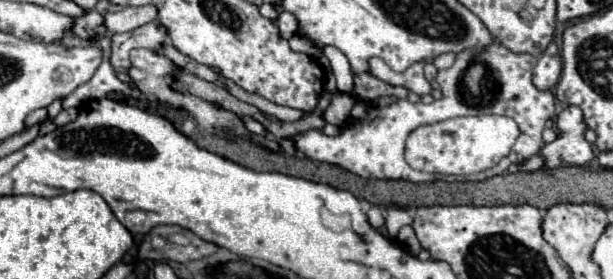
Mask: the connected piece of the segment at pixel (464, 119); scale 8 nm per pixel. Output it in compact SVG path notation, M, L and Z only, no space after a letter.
M494 114L456 116L446 122L438 122L434 126L422 126L414 130L414 134L410 134L410 138L404 142L404 153L406 146L404 160L420 174L448 176L450 180L441 180L444 182L483 181L480 180L480 172L496 166L500 158L508 156L516 138L518 138L518 124L512 118Z

